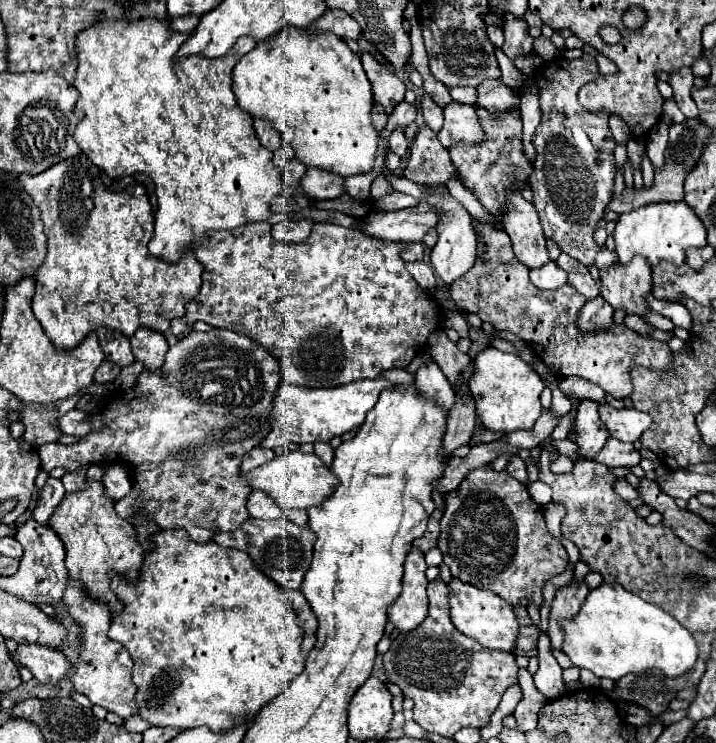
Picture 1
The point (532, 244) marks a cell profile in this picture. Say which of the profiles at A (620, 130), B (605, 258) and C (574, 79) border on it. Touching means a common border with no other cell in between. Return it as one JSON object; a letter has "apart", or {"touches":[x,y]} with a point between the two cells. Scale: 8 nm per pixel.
{"A":"apart","B":"apart","C":{"touches":[539,220]}}

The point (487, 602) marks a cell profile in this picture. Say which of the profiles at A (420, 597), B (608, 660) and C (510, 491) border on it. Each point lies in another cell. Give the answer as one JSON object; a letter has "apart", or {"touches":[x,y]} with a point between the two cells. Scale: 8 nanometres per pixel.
{"A":"apart","B":"apart","C":{"touches":[483,588]}}

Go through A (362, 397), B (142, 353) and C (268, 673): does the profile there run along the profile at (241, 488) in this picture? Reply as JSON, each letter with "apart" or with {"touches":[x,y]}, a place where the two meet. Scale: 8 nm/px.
{"A":{"touches":[270,412]},"B":{"touches":[162,363]},"C":{"touches":[188,534]}}

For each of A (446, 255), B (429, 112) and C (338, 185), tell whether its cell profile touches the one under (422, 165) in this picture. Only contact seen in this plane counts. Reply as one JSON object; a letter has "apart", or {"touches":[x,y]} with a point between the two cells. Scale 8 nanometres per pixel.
{"A":{"touches":[438,183]},"B":{"touches":[430,128]},"C":"apart"}

